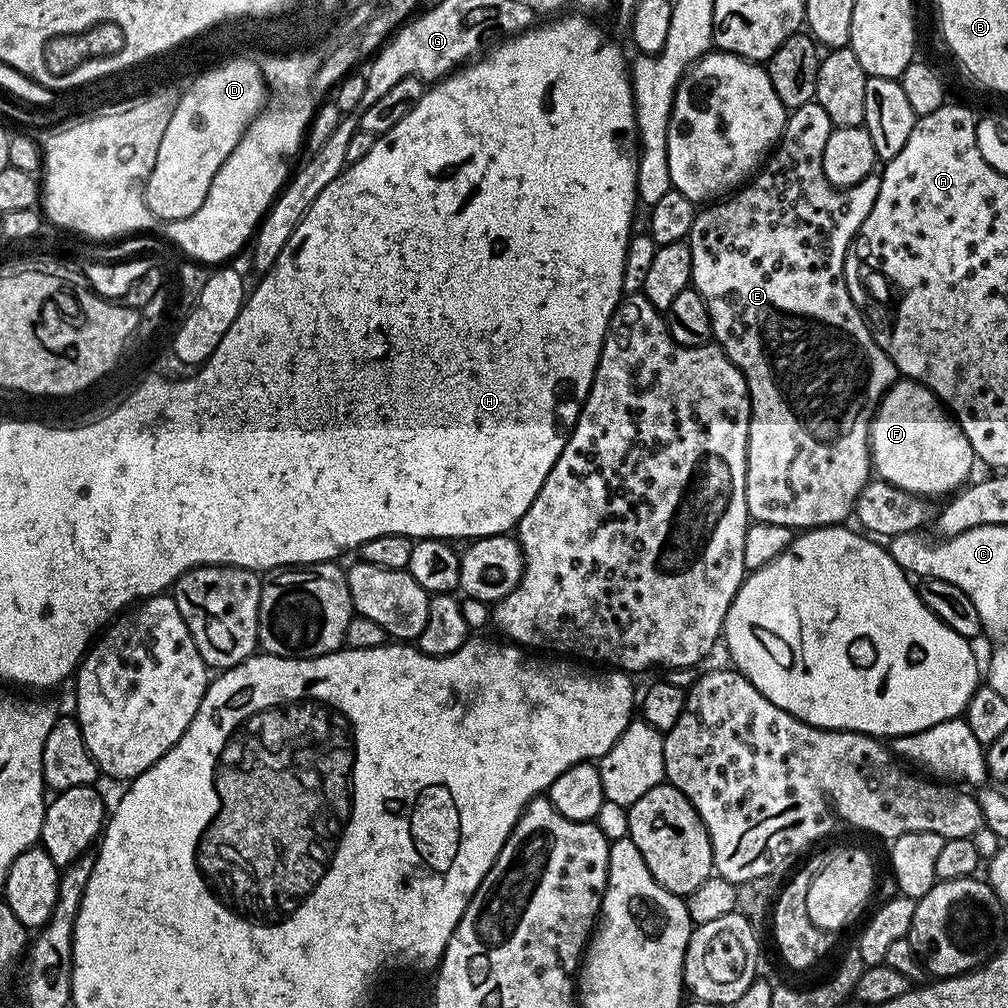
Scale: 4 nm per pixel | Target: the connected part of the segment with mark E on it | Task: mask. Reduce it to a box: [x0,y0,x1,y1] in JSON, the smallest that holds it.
[686,102,898,530]

